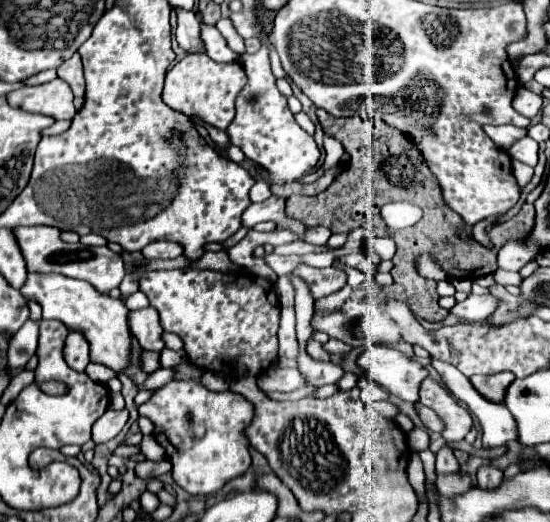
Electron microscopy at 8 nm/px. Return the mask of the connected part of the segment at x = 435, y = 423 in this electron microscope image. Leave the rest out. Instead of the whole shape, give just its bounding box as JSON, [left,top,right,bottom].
[416,402,444,433]

